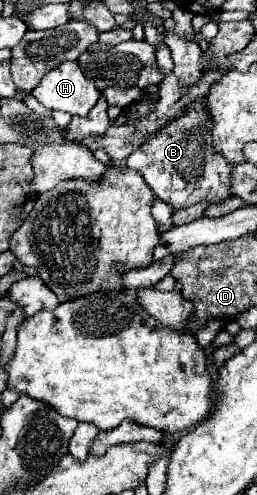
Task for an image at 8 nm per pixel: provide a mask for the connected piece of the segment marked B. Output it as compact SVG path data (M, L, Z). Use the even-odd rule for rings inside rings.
M197 97L197 101L191 101L157 133L143 137L139 149L127 157L127 167L137 169L145 177L145 183L153 189L153 193L173 209L183 209L199 201L217 203L231 197L231 165L225 157L221 157L221 153L215 151L213 117L209 115L205 97Z

